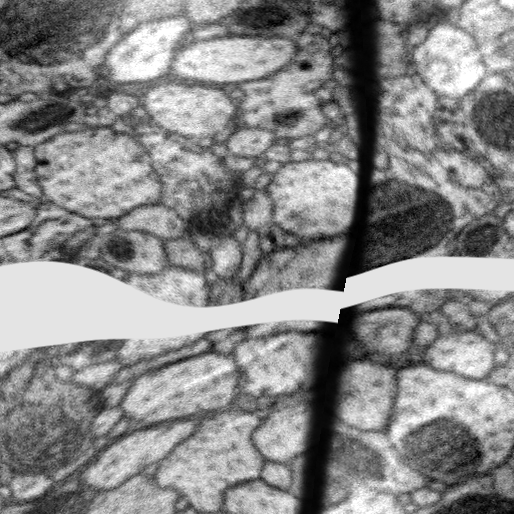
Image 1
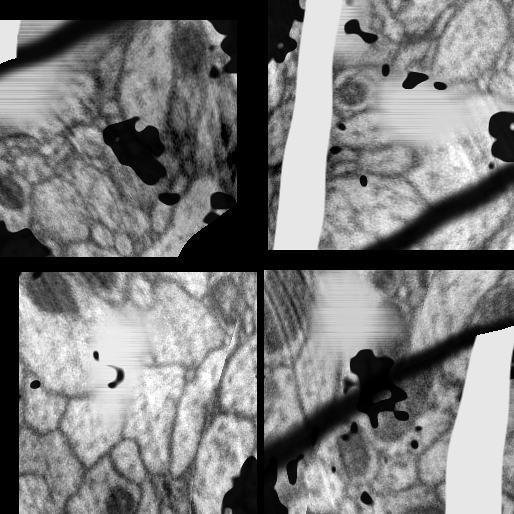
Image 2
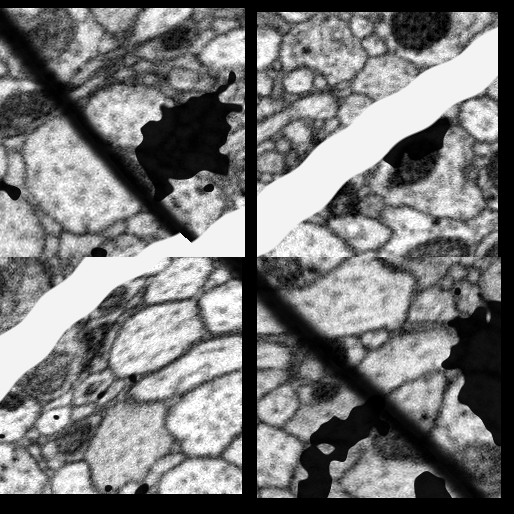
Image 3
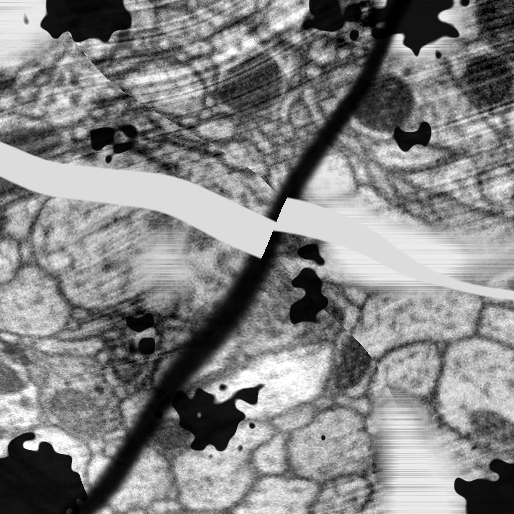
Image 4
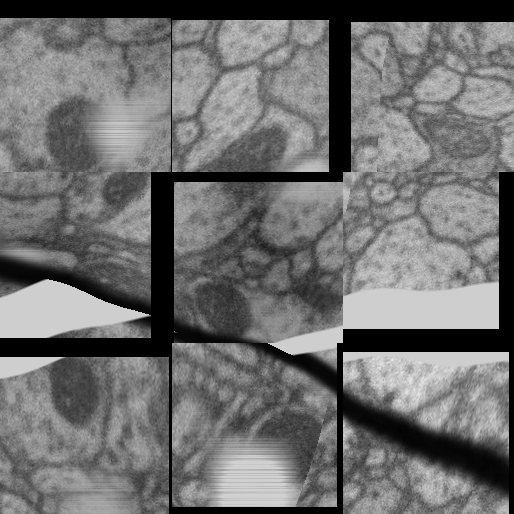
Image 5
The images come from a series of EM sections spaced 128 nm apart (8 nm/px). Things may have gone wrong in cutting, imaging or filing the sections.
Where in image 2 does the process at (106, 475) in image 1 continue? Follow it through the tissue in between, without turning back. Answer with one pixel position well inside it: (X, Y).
(192, 404)

